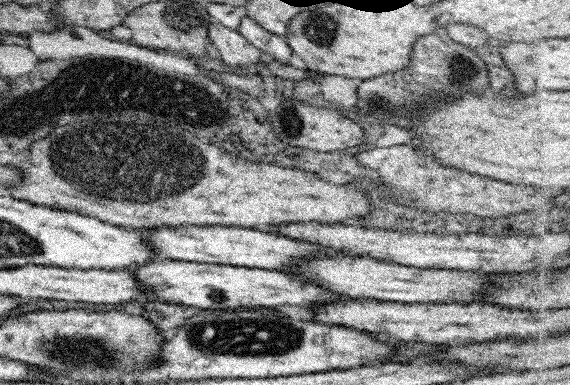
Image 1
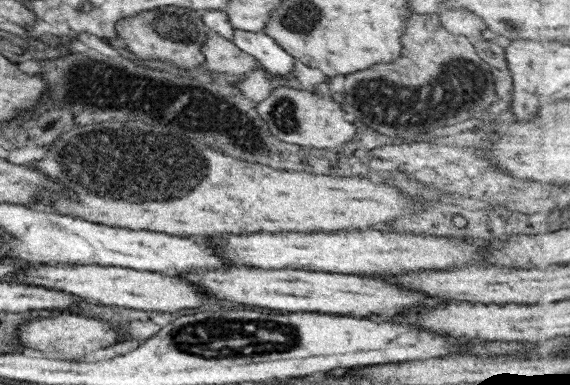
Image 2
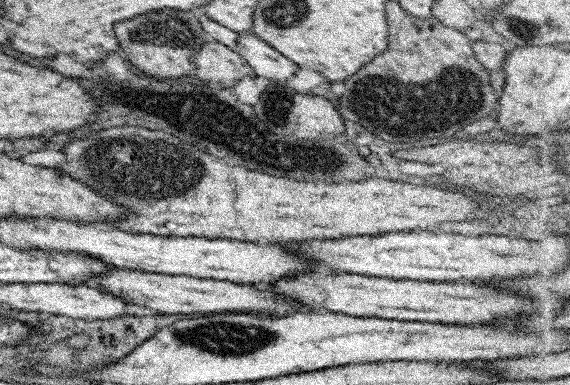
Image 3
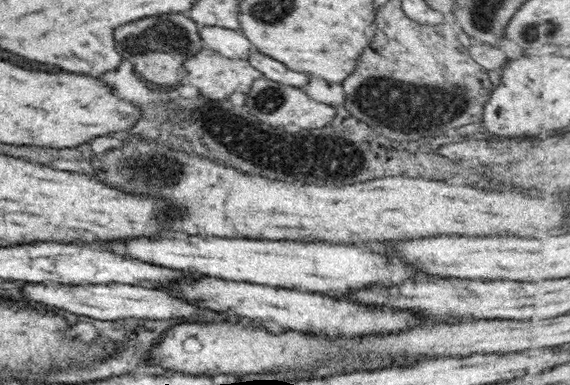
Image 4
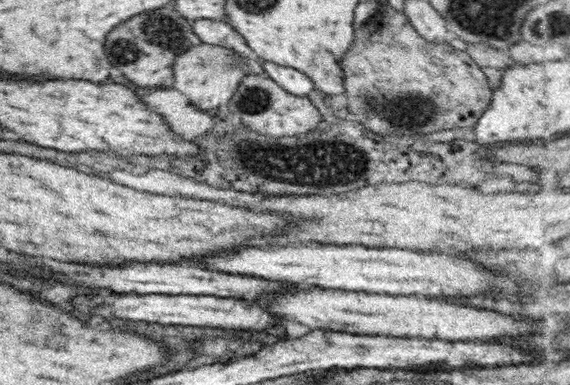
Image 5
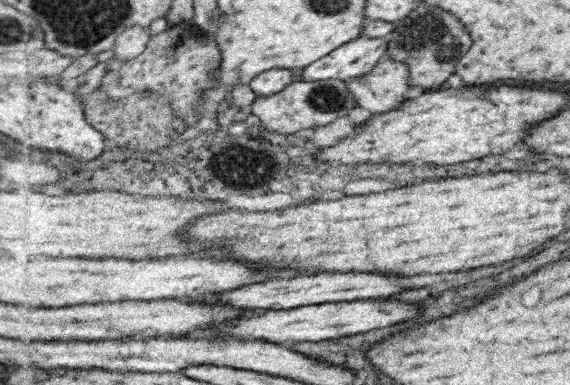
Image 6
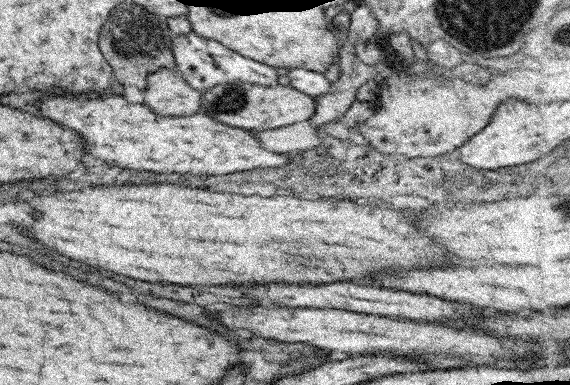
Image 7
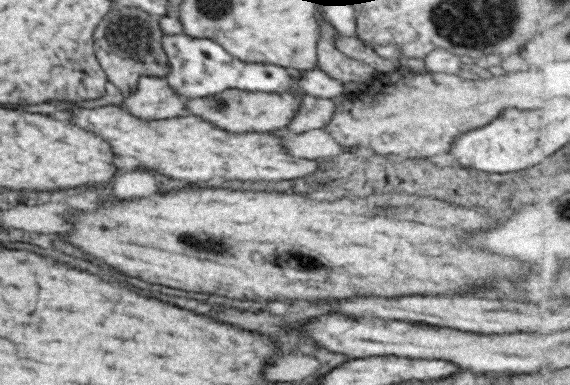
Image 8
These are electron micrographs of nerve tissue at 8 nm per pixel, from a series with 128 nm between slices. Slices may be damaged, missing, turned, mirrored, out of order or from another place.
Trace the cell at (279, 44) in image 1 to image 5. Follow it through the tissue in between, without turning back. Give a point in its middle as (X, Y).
(292, 81)

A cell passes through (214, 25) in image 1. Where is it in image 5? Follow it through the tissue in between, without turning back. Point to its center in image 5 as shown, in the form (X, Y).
(209, 76)

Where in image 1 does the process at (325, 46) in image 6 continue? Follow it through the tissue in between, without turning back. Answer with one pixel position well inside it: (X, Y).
(373, 35)

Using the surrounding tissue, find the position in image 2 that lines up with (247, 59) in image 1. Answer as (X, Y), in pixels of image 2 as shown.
(242, 60)

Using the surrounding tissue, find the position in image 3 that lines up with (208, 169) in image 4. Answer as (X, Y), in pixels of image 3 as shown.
(213, 174)

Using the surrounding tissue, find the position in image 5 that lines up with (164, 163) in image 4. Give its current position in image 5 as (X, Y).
(163, 168)

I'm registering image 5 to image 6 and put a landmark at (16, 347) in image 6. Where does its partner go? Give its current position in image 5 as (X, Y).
(558, 350)

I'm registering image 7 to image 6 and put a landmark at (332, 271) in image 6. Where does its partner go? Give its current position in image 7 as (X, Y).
(236, 270)

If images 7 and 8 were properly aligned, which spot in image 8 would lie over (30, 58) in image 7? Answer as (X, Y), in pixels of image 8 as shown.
(28, 61)

